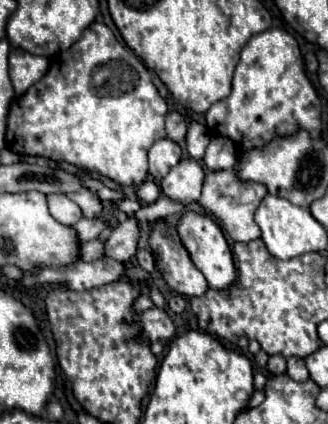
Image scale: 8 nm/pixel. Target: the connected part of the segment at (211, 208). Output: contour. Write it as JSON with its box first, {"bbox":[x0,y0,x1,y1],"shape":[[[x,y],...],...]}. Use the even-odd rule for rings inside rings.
{"bbox":[199,170,267,242],"shape":[[[235,170],[209,172],[205,178],[207,178],[207,186],[203,184],[203,194],[199,198],[199,206],[221,224],[221,228],[227,232],[227,236],[231,240],[235,240],[235,242],[251,242],[251,240],[259,238],[261,230],[255,224],[253,214],[255,214],[259,202],[265,198],[267,188],[263,188],[263,184],[239,180],[239,176],[235,176]]]}

